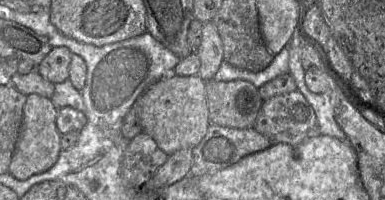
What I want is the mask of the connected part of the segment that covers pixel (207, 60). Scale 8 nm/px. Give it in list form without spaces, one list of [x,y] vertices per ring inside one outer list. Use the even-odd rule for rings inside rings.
[[[213,21],[203,23],[202,39],[196,54],[201,63],[198,75],[204,81],[212,79],[223,61],[223,44]]]

